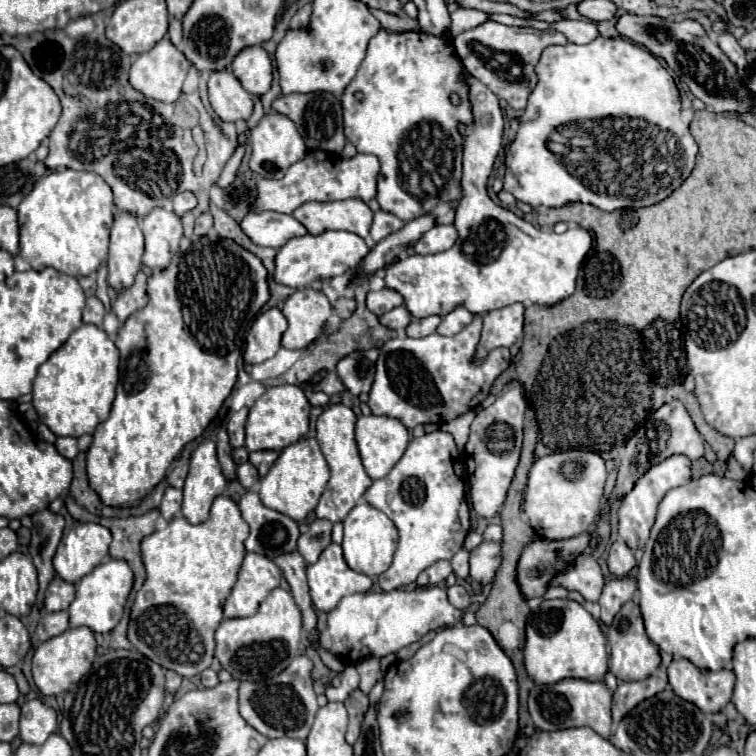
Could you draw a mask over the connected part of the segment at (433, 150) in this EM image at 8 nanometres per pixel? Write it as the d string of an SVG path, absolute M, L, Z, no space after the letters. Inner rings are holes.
M380 30L370 42L368 42L368 50L366 50L366 58L360 64L360 70L356 74L356 78L350 82L350 86L344 90L342 94L342 112L344 112L344 134L346 140L354 144L354 148L360 154L374 154L380 160L380 176L378 176L378 196L376 200L380 202L380 208L384 212L392 212L394 216L402 218L404 222L418 218L420 214L428 214L434 206L438 206L440 202L458 202L462 198L462 152L464 152L464 136L460 134L460 126L468 126L474 122L474 112L472 112L472 102L470 102L470 84L466 80L462 80L462 74L466 74L460 58L456 56L454 44L452 44L452 36L450 34L442 34L442 36L432 36L426 32L388 32L388 30ZM354 92L362 92L362 100L356 100ZM450 92L460 92L460 106L452 106L450 104Z

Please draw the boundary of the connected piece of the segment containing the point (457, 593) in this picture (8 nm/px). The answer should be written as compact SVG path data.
M458 584L448 588L448 600L458 610L466 610L470 606L470 594L468 594L468 590L464 586L458 586Z

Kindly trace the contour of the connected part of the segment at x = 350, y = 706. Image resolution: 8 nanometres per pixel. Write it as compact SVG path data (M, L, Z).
M356 688L344 702L346 710L348 710L348 718L350 718L350 724L348 724L348 732L346 732L346 742L348 744L354 744L358 734L360 734L360 724L362 724L362 718L368 710L368 696Z

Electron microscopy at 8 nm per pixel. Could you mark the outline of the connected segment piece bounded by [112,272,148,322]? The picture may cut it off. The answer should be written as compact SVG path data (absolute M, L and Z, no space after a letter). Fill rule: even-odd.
M138 272L138 278L130 290L122 290L118 294L118 300L112 306L112 312L118 316L120 322L126 322L128 316L132 316L136 310L142 310L148 304L148 290L146 290L148 276L144 272Z

